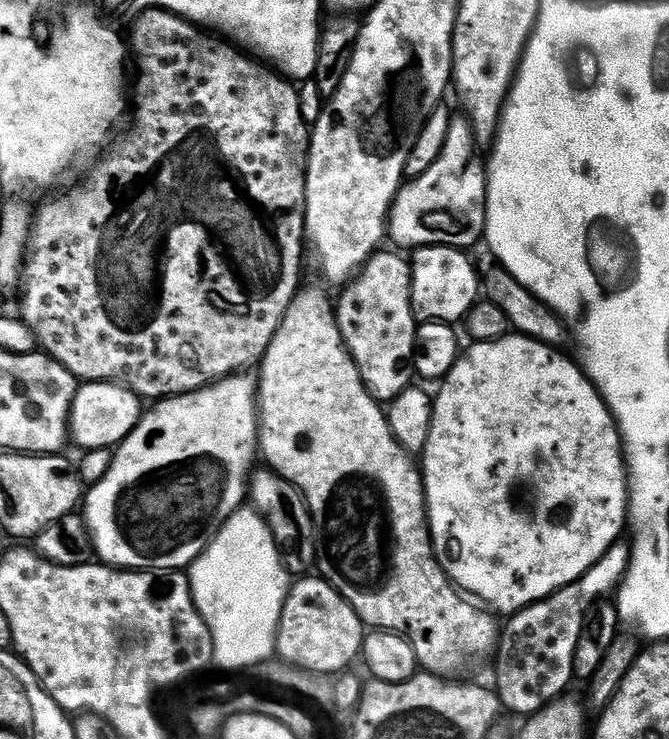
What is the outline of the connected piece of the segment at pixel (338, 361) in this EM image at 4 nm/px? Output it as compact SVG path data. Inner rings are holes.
M301 287L290 302L264 359L259 361L258 368L258 419L260 421L259 451L268 459L267 467L284 480L289 480L304 495L312 521L316 523L318 537L318 572L327 580L340 597L360 615L361 621L369 629L406 634L408 641L414 646L417 665L425 673L436 678L441 676L460 676L468 668L468 663L475 656L491 657L498 648L497 617L491 611L477 606L471 599L465 598L455 584L444 573L444 567L436 561L436 551L432 548L432 532L428 529L428 502L424 498L424 477L421 469L414 461L413 453L407 452L392 436L385 409L366 390L360 377L360 371L348 349L344 347L344 339L340 327L336 324L334 300L320 288Z

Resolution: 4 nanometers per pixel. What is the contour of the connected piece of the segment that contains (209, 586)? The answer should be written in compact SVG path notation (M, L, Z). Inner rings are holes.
M248 506L235 512L191 564L190 579L200 616L207 617L212 629L216 629L216 647L224 664L247 664L276 649L276 631L288 596L290 573L259 512Z

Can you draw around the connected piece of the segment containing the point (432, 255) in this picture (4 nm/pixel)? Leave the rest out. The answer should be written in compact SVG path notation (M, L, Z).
M430 244L426 248L417 248L411 253L412 265L412 312L420 324L438 322L439 324L455 325L456 320L463 321L469 309L476 304L482 292L482 280L478 268L468 261L469 253L458 248L447 248L445 244Z

